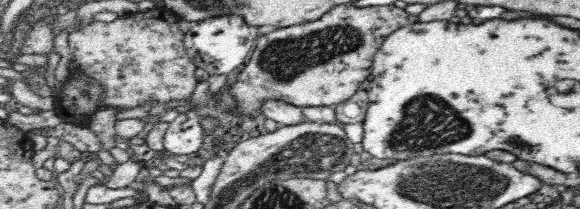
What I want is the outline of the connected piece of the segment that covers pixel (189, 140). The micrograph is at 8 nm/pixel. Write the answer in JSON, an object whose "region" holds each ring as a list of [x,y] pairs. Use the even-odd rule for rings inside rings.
{"region":[[[196,111],[180,114],[163,137],[162,146],[167,154],[189,156],[197,153],[203,145],[204,134]]]}

